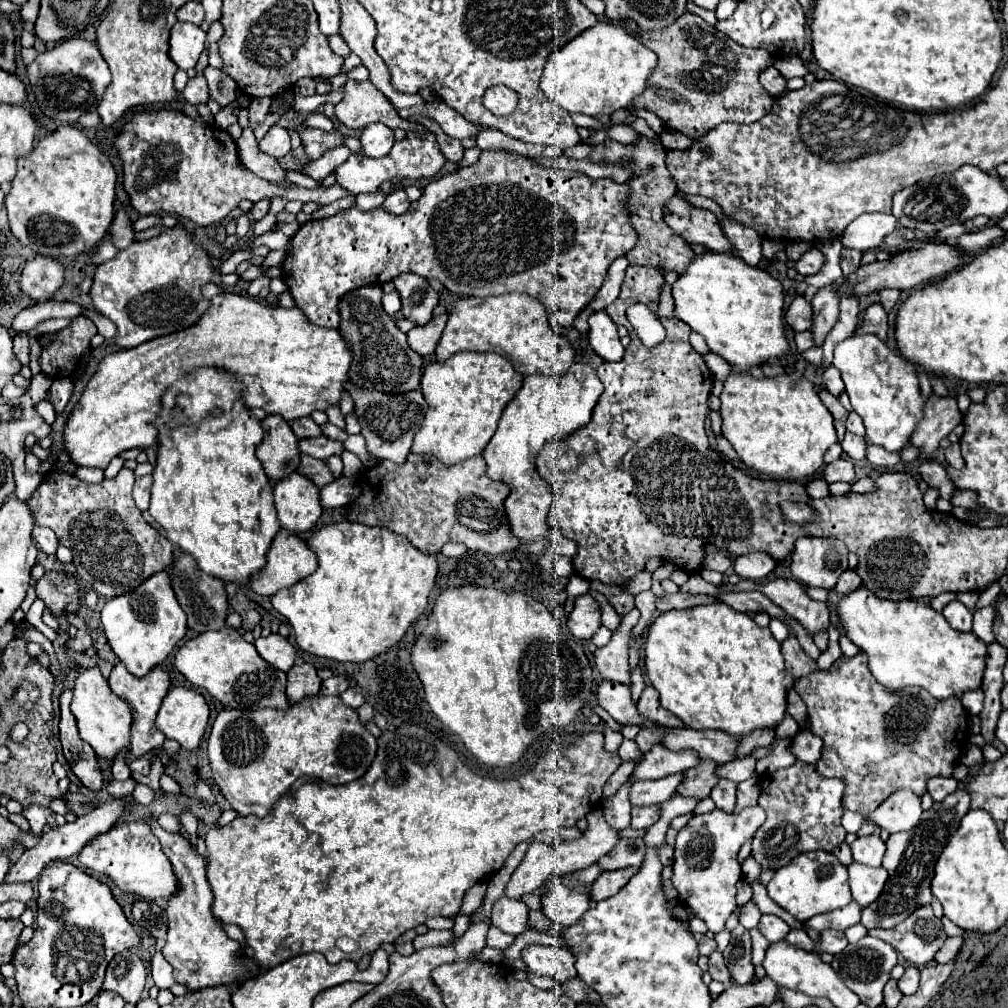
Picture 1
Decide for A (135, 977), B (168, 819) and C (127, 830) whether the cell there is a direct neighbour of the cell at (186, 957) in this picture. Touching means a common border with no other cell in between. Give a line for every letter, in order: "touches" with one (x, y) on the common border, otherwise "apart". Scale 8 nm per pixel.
A: apart
B: touches (167, 830)
C: touches (165, 856)

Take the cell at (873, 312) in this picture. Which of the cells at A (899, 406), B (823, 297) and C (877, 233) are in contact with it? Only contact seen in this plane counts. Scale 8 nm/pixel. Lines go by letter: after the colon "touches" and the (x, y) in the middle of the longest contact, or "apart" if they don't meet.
A: touches (875, 336)
B: apart
C: apart

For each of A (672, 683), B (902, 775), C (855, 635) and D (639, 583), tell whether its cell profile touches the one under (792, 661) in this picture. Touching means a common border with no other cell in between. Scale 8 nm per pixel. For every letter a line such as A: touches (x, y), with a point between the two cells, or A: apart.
A: touches (785, 665)
B: touches (805, 675)
C: apart
D: apart

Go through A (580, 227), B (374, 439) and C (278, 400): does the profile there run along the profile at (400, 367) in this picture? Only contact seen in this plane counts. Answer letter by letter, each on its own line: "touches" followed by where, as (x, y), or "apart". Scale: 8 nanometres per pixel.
A: touches (348, 293)
B: touches (380, 390)
C: touches (351, 353)

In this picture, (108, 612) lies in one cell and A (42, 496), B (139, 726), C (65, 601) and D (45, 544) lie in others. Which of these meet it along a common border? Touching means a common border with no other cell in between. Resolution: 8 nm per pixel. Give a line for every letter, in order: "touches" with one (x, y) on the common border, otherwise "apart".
A: touches (137, 585)
B: touches (132, 674)
C: apart
D: apart

